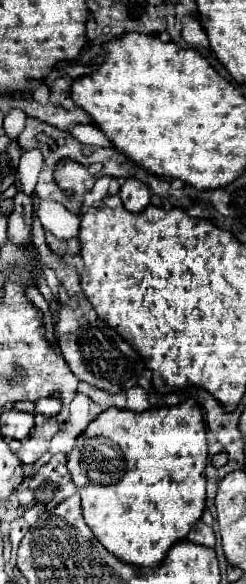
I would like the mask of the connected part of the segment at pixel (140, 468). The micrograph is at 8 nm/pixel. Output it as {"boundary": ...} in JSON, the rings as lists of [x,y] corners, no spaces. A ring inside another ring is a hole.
{"boundary":[[[189,398],[180,406],[146,410],[142,414],[118,408],[102,412],[78,438],[76,450],[68,456],[68,470],[82,496],[84,522],[92,528],[98,542],[126,564],[152,568],[162,564],[168,550],[182,542],[202,518],[206,508],[206,460],[208,444],[202,408]]]}

